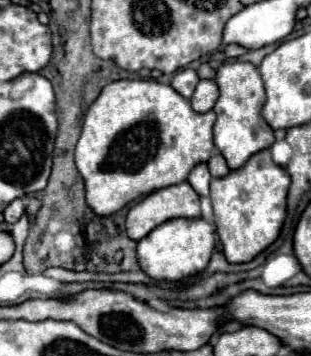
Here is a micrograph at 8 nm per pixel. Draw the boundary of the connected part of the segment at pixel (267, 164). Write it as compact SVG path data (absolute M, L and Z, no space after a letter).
M269 150L253 154L239 170L231 170L227 176L211 180L215 226L223 244L223 254L231 264L253 260L277 240L287 212L289 184L287 170L271 160Z

